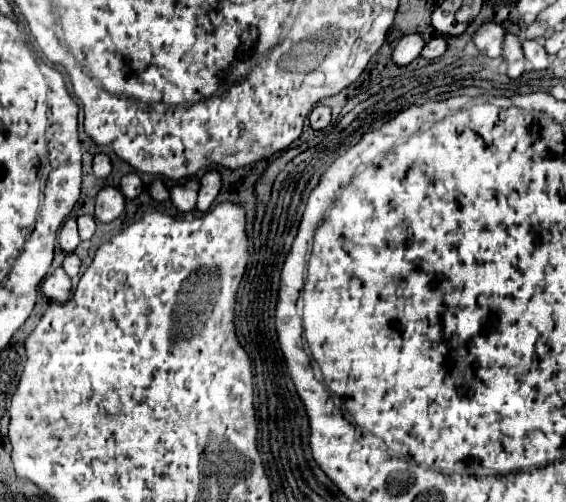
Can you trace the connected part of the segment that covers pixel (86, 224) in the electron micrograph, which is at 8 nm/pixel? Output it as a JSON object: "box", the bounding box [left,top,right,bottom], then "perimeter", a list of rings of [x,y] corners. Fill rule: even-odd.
{"box":[78,216,94,240],"perimeter":[[[78,216],[78,230],[80,230],[80,238],[82,240],[90,240],[94,234],[94,218],[92,216]]]}

